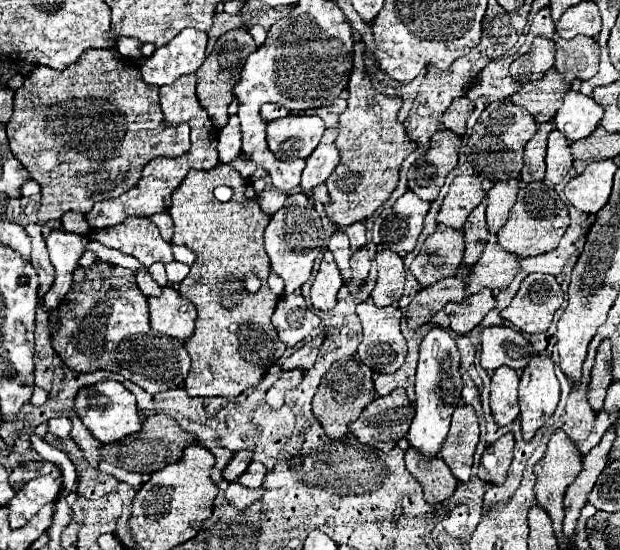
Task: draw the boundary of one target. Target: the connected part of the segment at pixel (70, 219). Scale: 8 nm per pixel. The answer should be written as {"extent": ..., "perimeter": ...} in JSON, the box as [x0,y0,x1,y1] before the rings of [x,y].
{"extent":[61,213,91,235],"perimeter":[[[67,213],[65,217],[61,217],[61,223],[63,223],[63,231],[67,231],[67,233],[77,233],[77,235],[91,233],[91,225],[87,223],[85,215],[81,215],[81,213]]]}

